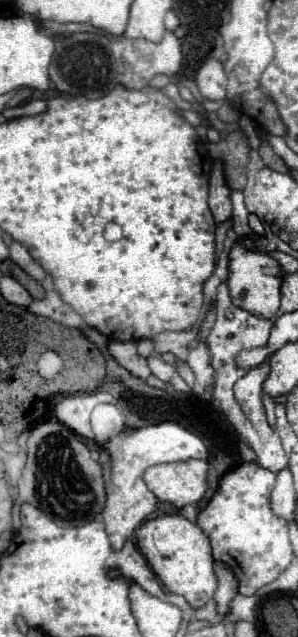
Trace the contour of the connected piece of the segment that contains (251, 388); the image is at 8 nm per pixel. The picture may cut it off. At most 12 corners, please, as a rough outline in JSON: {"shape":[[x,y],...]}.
{"shape":[[270,365],[252,367],[234,383],[234,397],[254,429],[272,433],[262,403]]}

